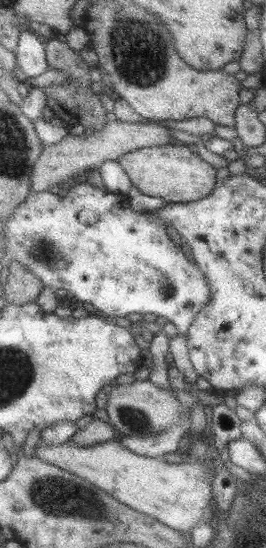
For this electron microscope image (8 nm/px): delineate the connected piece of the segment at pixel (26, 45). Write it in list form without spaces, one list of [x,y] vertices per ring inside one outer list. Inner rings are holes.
[[[35,27],[29,31],[20,32],[16,46],[16,64],[26,74],[26,83],[30,79],[39,77],[47,70],[46,42],[39,40]]]

